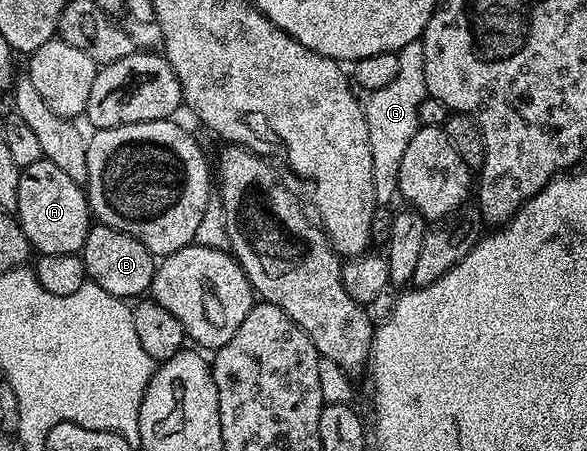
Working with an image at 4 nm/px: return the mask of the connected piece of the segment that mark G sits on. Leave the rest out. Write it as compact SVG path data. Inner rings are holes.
M417 41L406 45L398 52L398 77L386 85L386 89L378 89L367 96L363 104L366 125L370 129L370 157L372 158L372 168L374 169L374 193L377 204L388 205L397 198L400 186L398 185L398 169L402 169L402 156L410 146L410 141L414 133L420 130L420 106L428 95L426 89L426 53L423 42Z

